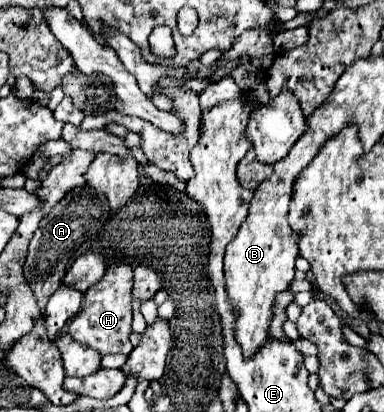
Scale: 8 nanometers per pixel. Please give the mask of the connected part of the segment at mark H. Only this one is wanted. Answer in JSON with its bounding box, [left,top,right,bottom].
[68,263,134,355]

